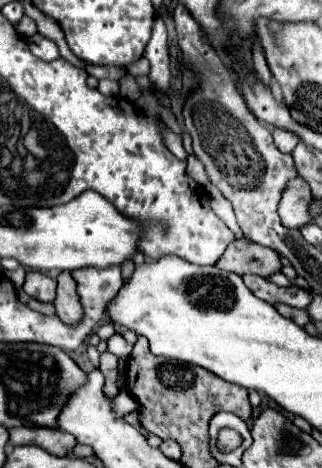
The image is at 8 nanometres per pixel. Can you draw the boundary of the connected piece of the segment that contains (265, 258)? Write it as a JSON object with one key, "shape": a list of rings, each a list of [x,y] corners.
{"shape":[[[234,240],[222,258],[216,262],[218,268],[234,274],[256,274],[256,276],[272,276],[282,270],[280,256],[260,244],[246,244],[242,240]]]}

